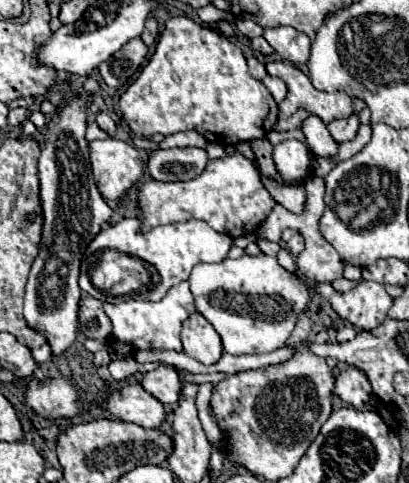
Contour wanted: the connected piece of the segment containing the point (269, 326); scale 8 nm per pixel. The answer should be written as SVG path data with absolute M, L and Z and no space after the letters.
M244 254L238 260L226 258L224 262L218 262L218 264L196 264L192 268L188 282L190 282L190 292L194 296L196 310L220 334L224 350L228 354L264 354L264 352L274 352L282 348L296 326L298 312L306 310L310 302L310 290L302 282L298 282L292 274L288 274L278 264L276 258L266 254L260 254L260 256Z

